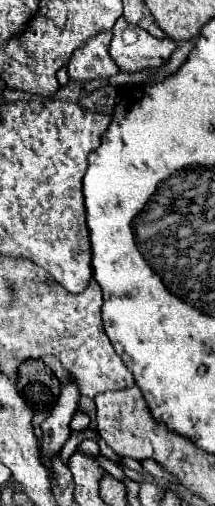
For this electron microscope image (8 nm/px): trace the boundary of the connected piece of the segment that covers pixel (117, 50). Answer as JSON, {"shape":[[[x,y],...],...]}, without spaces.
{"shape":[[[119,18],[113,26],[109,54],[121,72],[161,68],[173,50],[175,42],[171,38],[153,38],[147,30],[127,24],[125,18]]]}

